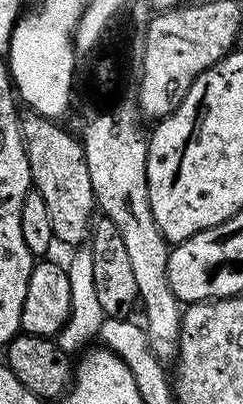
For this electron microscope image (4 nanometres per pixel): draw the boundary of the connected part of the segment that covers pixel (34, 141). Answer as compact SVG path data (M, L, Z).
M26 110L21 115L21 136L33 178L32 186L43 197L43 201L47 201L53 238L58 244L76 245L90 234L95 218L95 200L82 140L78 136L76 139L71 132L64 131L61 125L58 120L43 117L37 111Z

